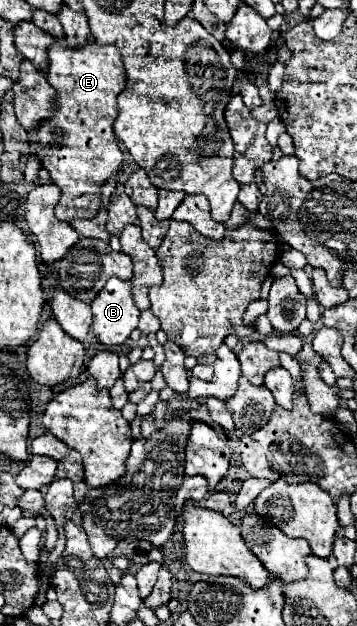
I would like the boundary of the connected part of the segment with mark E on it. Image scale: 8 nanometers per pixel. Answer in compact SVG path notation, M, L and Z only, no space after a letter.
M93 42L73 50L73 48L63 48L59 44L53 44L49 48L49 68L45 76L49 84L57 90L59 98L51 120L45 120L39 126L37 156L43 168L49 170L51 180L61 188L61 200L55 206L55 216L61 222L71 222L75 218L91 220L101 208L101 186L109 178L113 178L123 166L123 152L119 150L119 144L113 134L113 122L119 114L117 96L125 90L125 82L127 82L123 58L119 54L119 48L115 46L97 46Z

